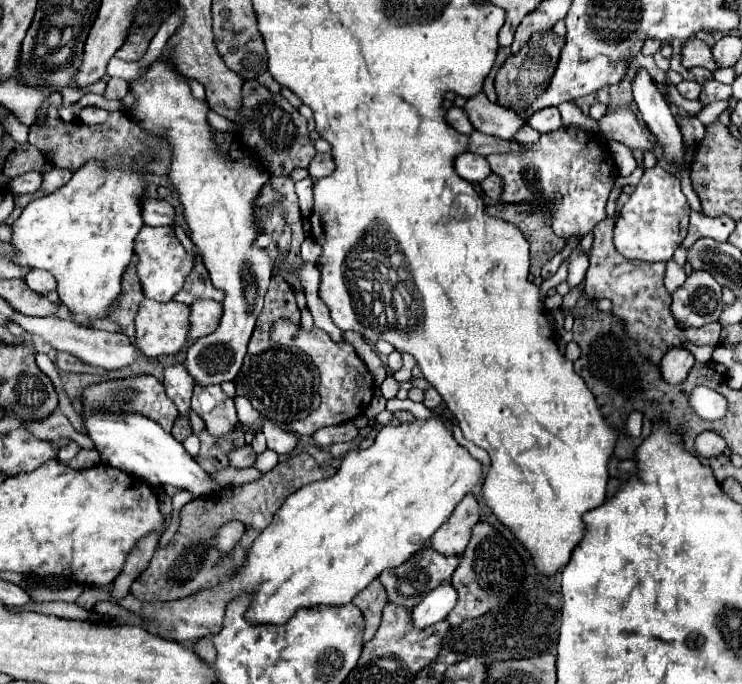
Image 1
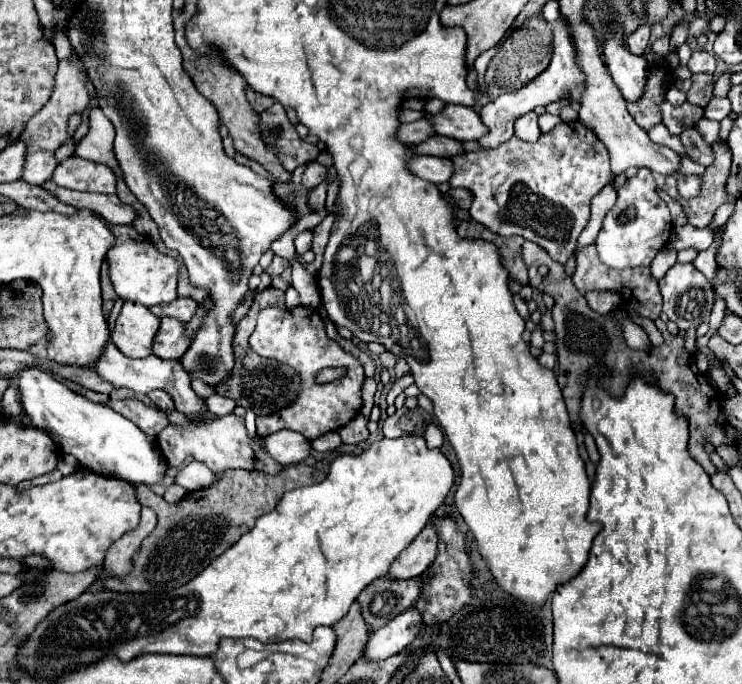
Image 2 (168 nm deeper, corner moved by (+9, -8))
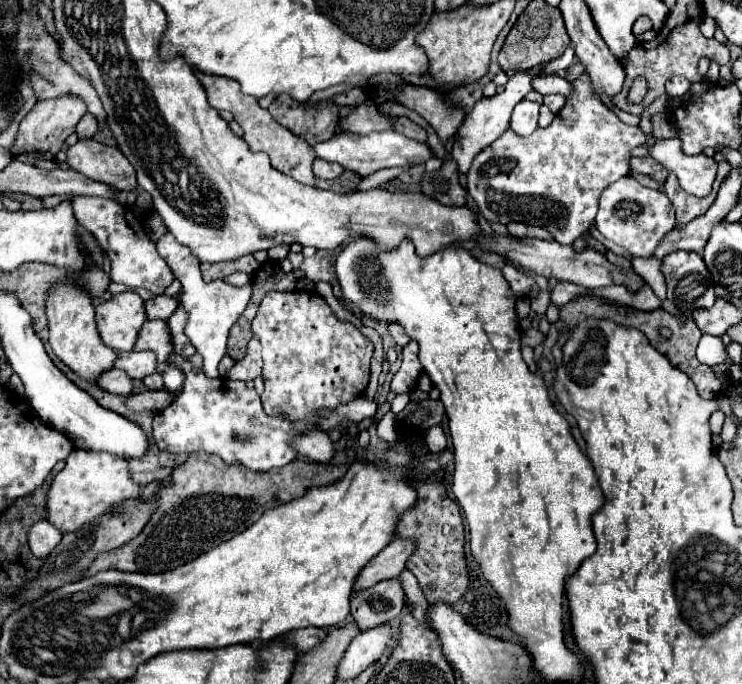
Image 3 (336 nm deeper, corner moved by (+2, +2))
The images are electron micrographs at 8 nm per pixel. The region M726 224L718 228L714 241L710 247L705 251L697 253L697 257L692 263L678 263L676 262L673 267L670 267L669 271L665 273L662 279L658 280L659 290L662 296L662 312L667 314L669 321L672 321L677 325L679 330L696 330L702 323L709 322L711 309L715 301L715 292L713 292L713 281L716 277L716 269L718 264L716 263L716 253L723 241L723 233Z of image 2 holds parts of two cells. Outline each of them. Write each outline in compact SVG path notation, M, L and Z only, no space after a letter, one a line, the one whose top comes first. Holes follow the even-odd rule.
M726 224L718 228L718 232L715 234L712 245L710 245L710 247L708 247L705 251L698 252L697 257L692 261L694 267L703 272L703 275L707 277L712 286L714 285L713 281L716 277L716 269L718 267L718 264L716 263L716 253L718 252L721 242L723 241L722 236L725 231L725 226Z
M676 262L664 277L658 280L658 286L663 300L662 312L667 314L669 321L675 323L679 330L696 330L702 323L709 322L715 292L711 282L703 272L694 267L693 262L687 264Z

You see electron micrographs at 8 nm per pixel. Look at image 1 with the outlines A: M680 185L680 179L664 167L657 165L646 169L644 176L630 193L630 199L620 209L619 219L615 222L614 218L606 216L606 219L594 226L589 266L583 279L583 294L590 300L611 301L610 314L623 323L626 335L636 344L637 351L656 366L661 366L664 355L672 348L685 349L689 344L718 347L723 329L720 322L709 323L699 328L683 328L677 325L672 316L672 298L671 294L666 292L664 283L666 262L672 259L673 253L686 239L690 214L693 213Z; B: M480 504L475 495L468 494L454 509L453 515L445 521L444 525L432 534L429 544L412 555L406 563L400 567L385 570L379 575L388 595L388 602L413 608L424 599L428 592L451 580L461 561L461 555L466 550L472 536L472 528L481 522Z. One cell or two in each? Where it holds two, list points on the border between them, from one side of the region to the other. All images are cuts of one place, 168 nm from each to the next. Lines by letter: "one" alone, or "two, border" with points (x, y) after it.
A: two, border (615, 222), (612, 230), (612, 242), (621, 254), (630, 259), (665, 262)
B: two, border (427, 545), (442, 554), (457, 554), (460, 556)

